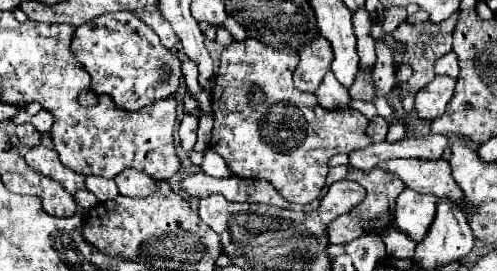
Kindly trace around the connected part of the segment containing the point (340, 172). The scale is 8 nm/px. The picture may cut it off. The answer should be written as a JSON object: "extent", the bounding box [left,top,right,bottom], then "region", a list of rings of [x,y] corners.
{"extent":[322,165,404,245],"region":[[[340,165],[340,167],[332,167],[332,169],[330,169],[330,173],[328,173],[328,177],[326,177],[326,185],[324,185],[324,189],[322,189],[322,195],[328,191],[328,187],[330,187],[334,181],[340,181],[340,179],[358,181],[358,183],[366,189],[366,197],[364,197],[364,201],[362,201],[360,205],[352,207],[352,213],[336,219],[336,221],[332,223],[332,227],[328,227],[328,235],[330,235],[328,239],[330,239],[330,243],[336,243],[336,241],[338,241],[338,245],[342,245],[342,243],[352,241],[354,237],[358,237],[362,231],[366,231],[366,233],[384,233],[384,231],[392,225],[392,221],[394,221],[394,201],[396,201],[396,197],[398,197],[398,195],[402,193],[402,189],[404,189],[402,181],[398,181],[396,177],[386,177],[386,173],[382,173],[378,167],[372,169],[370,175],[364,175],[364,173],[360,173],[358,169],[354,169],[352,165]]]}

